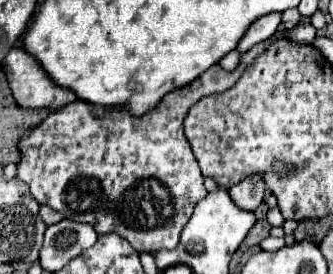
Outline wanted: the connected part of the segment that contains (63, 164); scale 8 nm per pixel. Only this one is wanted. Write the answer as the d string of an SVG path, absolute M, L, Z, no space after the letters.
M286 29L283 32L277 32L277 34L271 36L269 40L265 40L265 42L261 42L261 44L253 46L249 52L245 52L245 54L243 54L243 62L241 62L241 66L239 66L235 72L225 72L219 64L211 66L211 68L209 68L205 74L201 74L195 82L191 82L191 84L187 84L187 86L183 86L183 88L177 88L177 90L173 90L171 94L167 94L167 96L163 98L163 102L161 102L153 112L149 112L149 114L145 114L145 116L141 116L141 118L133 118L131 114L127 114L127 110L115 110L115 116L95 118L95 116L91 114L91 108L85 106L85 102L73 102L73 104L65 106L63 110L49 114L49 118L47 118L41 126L33 128L29 134L25 134L25 136L21 138L21 144L19 144L19 146L21 146L21 162L19 162L19 174L17 174L17 176L29 186L31 196L33 196L39 204L47 204L49 208L61 212L61 214L63 214L65 218L69 218L69 220L87 222L87 224L95 226L97 234L111 234L111 232L113 232L113 234L119 234L119 236L125 238L137 252L147 250L147 252L155 254L155 252L161 250L161 248L173 248L173 246L177 246L179 234L181 234L185 222L191 218L195 204L197 204L201 198L205 198L205 194L207 194L207 190L205 190L205 186L203 186L201 170L199 170L197 160L195 160L195 156L193 156L193 150L191 150L191 146L189 146L189 142L187 142L187 138L185 138L185 134L183 134L183 120L185 120L185 116L189 114L189 106L193 106L195 102L199 102L199 100L205 98L205 96L211 96L211 94L229 90L229 88L237 82L237 78L241 76L241 72L245 70L245 66L251 64L269 44L273 44L273 40L279 40L279 38L289 38L289 30Z

